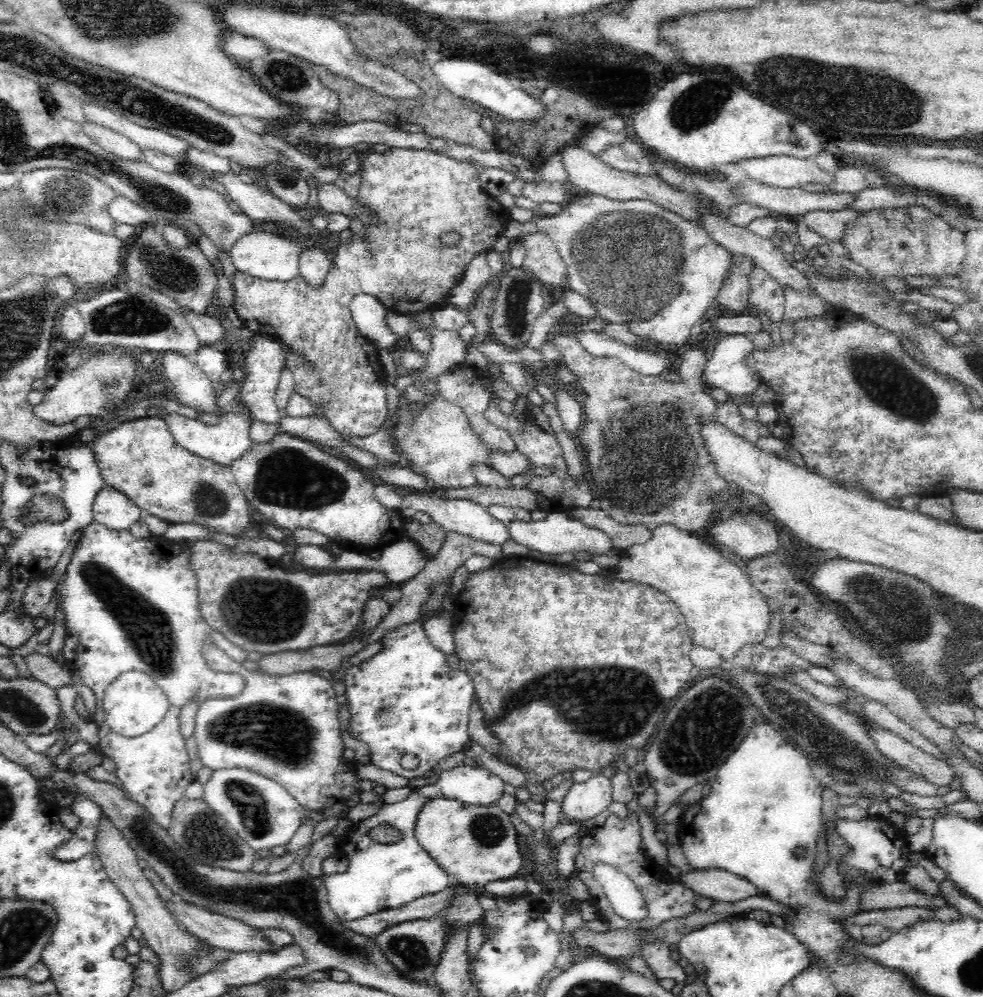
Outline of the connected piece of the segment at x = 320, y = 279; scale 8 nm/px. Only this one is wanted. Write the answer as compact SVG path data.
M309 246L298 259L299 275L312 287L322 286L332 266L323 249Z

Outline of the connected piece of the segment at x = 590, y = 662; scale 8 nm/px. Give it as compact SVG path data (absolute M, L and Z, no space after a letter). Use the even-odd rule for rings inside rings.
M520 560L516 570L490 567L490 570L470 574L464 592L458 594L458 600L454 601L455 608L452 611L454 653L461 660L460 673L469 677L474 684L485 727L489 730L489 734L495 736L500 742L496 760L502 762L512 760L504 764L522 772L530 784L542 785L555 774L568 772L568 770L575 771L581 768L584 770L605 768L606 770L606 766L610 766L628 748L647 747L646 742L652 739L673 700L693 683L695 667L689 657L692 639L684 615L666 593L652 585L620 579L606 582L606 579L600 578L600 575L580 573L572 566L566 572L566 568L558 568L540 560L536 564L526 560L526 566Z

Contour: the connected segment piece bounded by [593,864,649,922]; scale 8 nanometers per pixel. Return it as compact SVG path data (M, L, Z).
M596 864L593 870L595 881L603 889L617 916L634 922L644 921L649 916L642 894L628 876L608 864Z

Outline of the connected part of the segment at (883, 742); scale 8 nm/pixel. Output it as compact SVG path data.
M877 728L870 732L878 750L895 764L919 774L924 780L932 781L936 788L946 788L955 774L951 766L910 744L889 730Z

